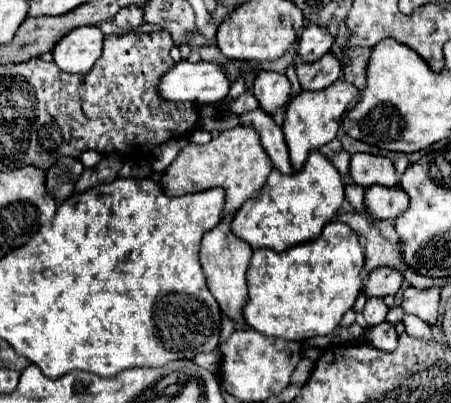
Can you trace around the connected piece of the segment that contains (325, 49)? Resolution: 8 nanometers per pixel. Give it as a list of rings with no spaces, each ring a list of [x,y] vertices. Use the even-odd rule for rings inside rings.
[[[312,24],[304,30],[302,38],[300,38],[300,44],[298,44],[298,58],[302,62],[314,62],[318,58],[322,58],[324,54],[330,52],[330,46],[332,46],[334,38],[328,30]]]

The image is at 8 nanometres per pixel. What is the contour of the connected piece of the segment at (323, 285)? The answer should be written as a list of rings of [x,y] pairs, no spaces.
[[[342,222],[326,224],[318,240],[298,244],[280,254],[274,250],[256,250],[246,272],[248,300],[242,316],[250,328],[264,336],[300,342],[322,335],[322,330],[334,330],[354,306],[362,290],[362,266],[358,236]]]

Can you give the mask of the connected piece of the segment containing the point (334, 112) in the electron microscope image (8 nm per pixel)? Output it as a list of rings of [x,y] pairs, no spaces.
[[[338,80],[324,90],[314,90],[314,92],[302,90],[288,104],[286,114],[284,114],[284,122],[282,122],[282,132],[284,132],[284,138],[286,138],[288,150],[290,150],[290,164],[292,164],[294,172],[302,170],[302,166],[306,162],[306,156],[312,150],[318,150],[324,144],[328,144],[330,140],[334,140],[334,136],[340,128],[340,122],[342,122],[344,114],[348,112],[350,104],[356,96],[358,96],[358,90],[352,84],[348,84],[344,80]]]

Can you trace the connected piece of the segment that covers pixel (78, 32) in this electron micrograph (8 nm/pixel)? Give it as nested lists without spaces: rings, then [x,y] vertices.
[[[98,26],[74,28],[54,44],[54,62],[68,74],[86,74],[102,52],[102,40],[104,34]]]

